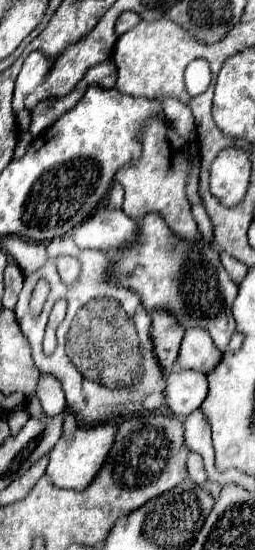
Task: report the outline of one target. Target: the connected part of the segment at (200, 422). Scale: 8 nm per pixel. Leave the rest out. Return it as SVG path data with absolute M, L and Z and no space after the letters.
M196 409L190 417L184 419L184 443L190 451L202 455L206 469L206 485L208 483L228 483L228 473L218 473L214 467L214 449L210 439L210 427L200 409Z

